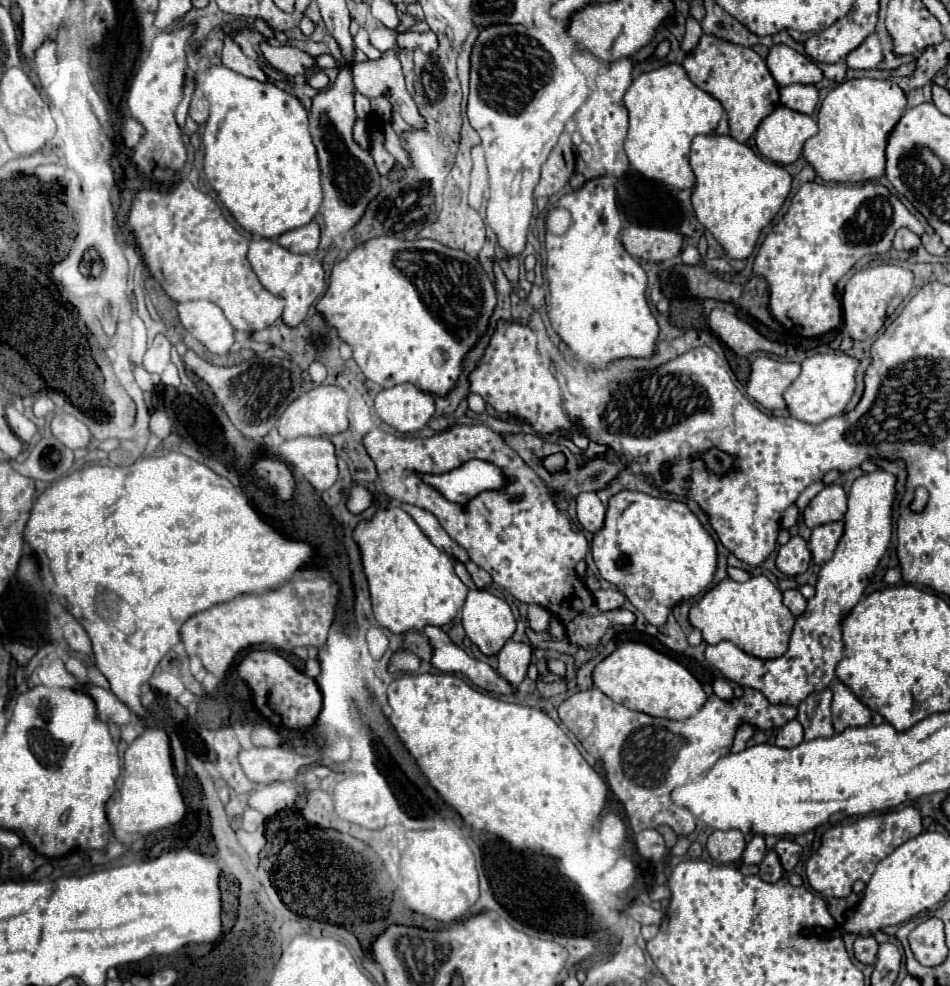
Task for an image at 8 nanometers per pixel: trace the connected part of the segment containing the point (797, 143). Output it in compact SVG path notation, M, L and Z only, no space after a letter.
M779 105L769 117L765 117L755 133L757 149L773 163L793 163L803 149L803 143L817 133L813 117L797 113L785 105Z

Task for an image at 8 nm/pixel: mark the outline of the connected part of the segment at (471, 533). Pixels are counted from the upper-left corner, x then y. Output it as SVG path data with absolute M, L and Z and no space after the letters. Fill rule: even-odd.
M451 425L447 431L427 439L399 439L393 433L373 429L365 435L363 445L375 463L381 491L389 499L431 511L447 535L469 553L469 559L493 577L493 583L507 589L521 603L537 603L559 617L571 643L595 647L603 633L615 623L635 623L635 615L627 609L607 613L597 611L591 591L575 573L575 565L587 553L585 535L571 529L569 519L547 495L545 483L531 467L523 463L523 459L503 441L503 437L487 425ZM471 459L481 459L499 467L507 485L503 489L481 491L469 503L459 505L447 501L435 487L427 485L419 477L419 473L449 473Z

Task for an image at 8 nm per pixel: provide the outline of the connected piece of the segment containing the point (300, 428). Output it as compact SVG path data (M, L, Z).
M319 385L301 397L297 397L285 413L279 417L279 433L283 439L295 439L295 437L333 437L337 433L343 433L349 427L347 411L349 411L349 401L351 397L347 391L343 391L337 385Z

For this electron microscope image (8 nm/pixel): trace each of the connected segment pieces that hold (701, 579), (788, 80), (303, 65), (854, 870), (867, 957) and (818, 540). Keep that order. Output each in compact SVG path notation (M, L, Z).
M619 491L609 499L605 523L593 535L591 553L601 577L613 583L635 605L635 609L641 611L645 619L657 627L665 623L675 603L699 595L711 583L717 567L715 541L685 503L657 499L639 491Z
M775 45L769 49L767 67L775 77L779 87L793 83L809 83L815 85L821 81L821 69L809 57L787 45Z
M261 43L261 51L265 59L285 75L305 75L311 69L333 69L333 67L345 67L343 63L337 63L331 55L317 55L311 57L309 53L293 47L293 45L283 45L283 47L273 47L269 43Z
M903 807L885 815L861 817L853 823L837 823L825 831L821 847L807 861L809 885L823 897L847 897L857 879L867 883L875 871L875 865L891 855L905 841L923 831L921 815L915 807Z
M857 937L855 939L855 945L853 945L853 949L855 949L855 959L861 963L865 963L865 965L873 965L875 963L875 959L877 959L877 941L875 941L875 937Z
M833 521L833 523L825 523L813 529L811 539L809 539L809 549L813 555L813 561L817 565L823 565L825 561L829 561L835 553L835 547L843 535L843 521Z

